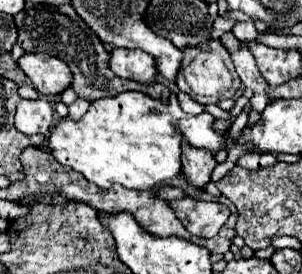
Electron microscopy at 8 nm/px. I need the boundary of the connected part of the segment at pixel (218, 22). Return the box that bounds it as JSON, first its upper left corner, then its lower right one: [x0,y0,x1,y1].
[210,16,234,40]

